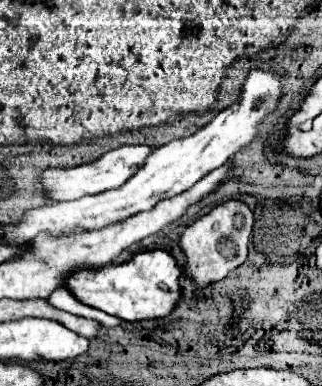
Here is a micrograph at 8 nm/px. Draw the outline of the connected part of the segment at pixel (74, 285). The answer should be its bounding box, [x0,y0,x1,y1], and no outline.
[66,249,182,321]

